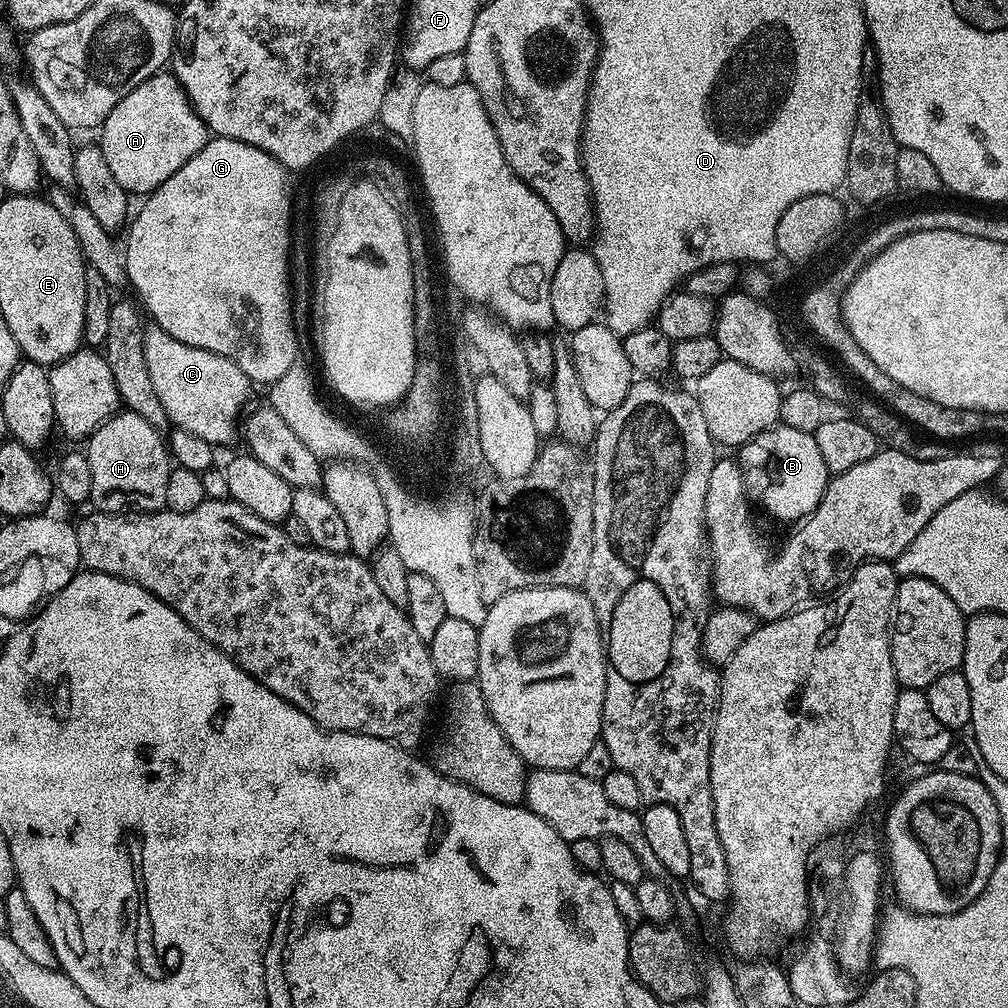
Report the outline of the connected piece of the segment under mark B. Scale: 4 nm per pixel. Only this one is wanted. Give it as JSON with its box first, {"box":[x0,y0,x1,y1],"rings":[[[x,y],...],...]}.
{"box":[738,426,830,521],"rings":[[[783,426],[768,428],[739,449],[738,460],[749,473],[756,472],[758,479],[768,480],[764,488],[764,504],[769,514],[780,520],[803,521],[822,502],[828,489],[830,473],[826,462],[822,462],[816,437],[810,432]]]}

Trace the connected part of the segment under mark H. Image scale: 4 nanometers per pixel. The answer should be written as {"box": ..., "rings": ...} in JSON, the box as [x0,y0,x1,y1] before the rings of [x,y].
{"box":[86,410,174,514],"rings":[[[127,410],[117,412],[115,416],[111,416],[107,422],[98,425],[94,431],[92,431],[92,435],[89,436],[86,441],[86,455],[90,462],[90,494],[92,495],[90,504],[95,511],[124,514],[129,510],[138,512],[158,512],[164,508],[164,503],[166,502],[166,478],[170,478],[174,464],[170,459],[168,445],[165,437],[162,435],[161,429],[155,428],[150,422],[146,422],[146,418],[138,418],[138,414],[134,414]]]}

